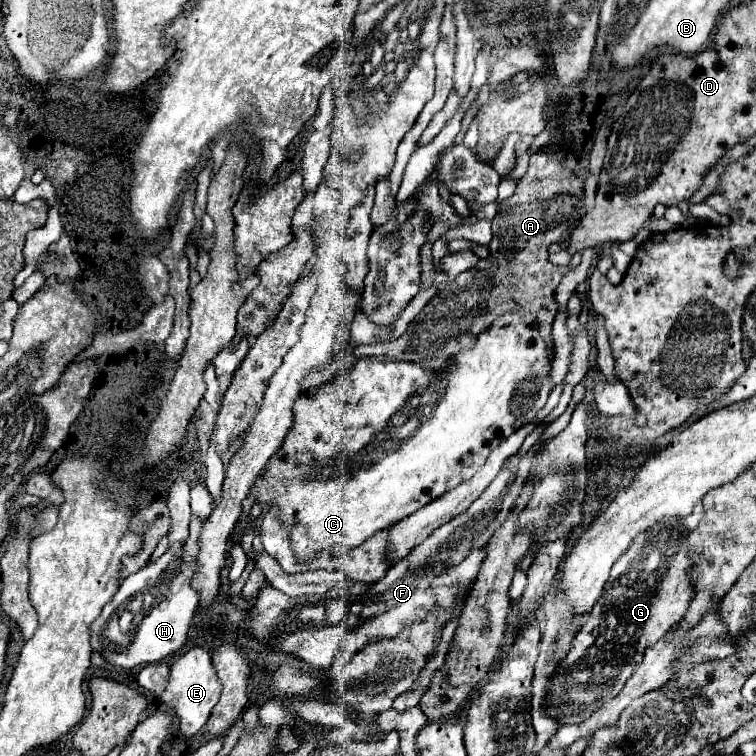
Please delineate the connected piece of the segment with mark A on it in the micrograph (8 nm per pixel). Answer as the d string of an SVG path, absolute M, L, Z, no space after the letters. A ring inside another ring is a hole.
M533 153L527 173L517 183L517 191L501 201L499 213L493 219L491 257L481 259L475 269L461 273L453 283L439 285L427 307L409 323L399 339L381 345L359 345L355 357L383 355L393 361L413 361L425 365L425 369L437 369L447 363L445 357L451 357L457 349L469 347L485 325L491 325L501 313L513 309L513 305L529 309L537 321L541 321L545 341L553 345L551 323L557 313L555 287L569 269L555 267L549 261L547 247L571 235L581 219L581 211L583 179L551 153Z

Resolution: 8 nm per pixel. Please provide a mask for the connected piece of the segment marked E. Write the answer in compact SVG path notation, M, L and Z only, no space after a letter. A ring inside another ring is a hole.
M193 647L173 663L169 685L161 693L159 701L171 707L171 711L179 719L179 733L189 737L189 735L195 735L207 723L211 709L217 705L221 697L221 691L223 691L223 685L221 685L221 679L217 677L211 651L207 647Z

